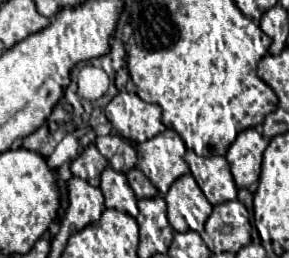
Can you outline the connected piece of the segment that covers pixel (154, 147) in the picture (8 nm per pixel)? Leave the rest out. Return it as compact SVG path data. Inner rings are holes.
M164 130L158 136L136 144L138 168L146 174L152 186L164 196L174 180L188 174L188 164L184 162L186 146L174 130Z

